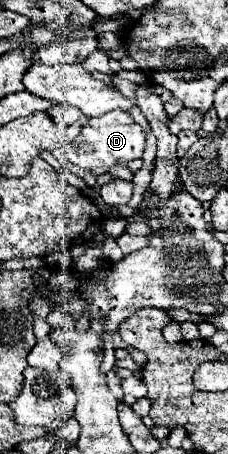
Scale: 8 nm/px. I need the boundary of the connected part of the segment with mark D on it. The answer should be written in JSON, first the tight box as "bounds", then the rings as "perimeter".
{"bounds":[65,110,145,170],"perimeter":[[[111,110],[103,116],[89,118],[89,122],[81,128],[75,142],[65,152],[67,162],[83,168],[93,170],[97,166],[113,166],[113,164],[127,164],[129,160],[141,158],[145,148],[145,134],[143,130],[133,122],[133,118],[123,110]]]}

